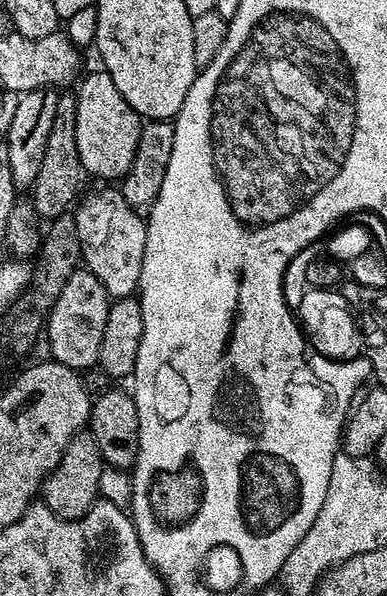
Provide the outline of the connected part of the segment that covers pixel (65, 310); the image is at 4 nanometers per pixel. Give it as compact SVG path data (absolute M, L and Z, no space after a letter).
M77 269L70 281L62 289L62 293L56 298L56 303L46 316L46 335L48 331L48 347L52 350L51 358L57 363L73 369L92 369L99 364L102 353L102 332L106 330L106 317L110 306L108 290L98 281L98 277L87 269Z

